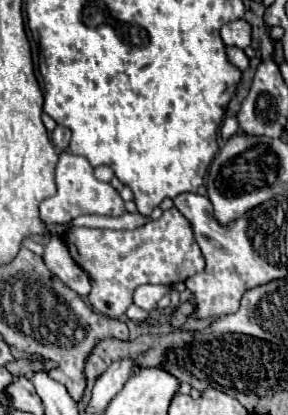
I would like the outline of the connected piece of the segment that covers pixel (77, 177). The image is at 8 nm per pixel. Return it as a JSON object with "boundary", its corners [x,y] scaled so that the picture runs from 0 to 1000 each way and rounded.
{"boundary":[[[212,369],[198,407],[191,407],[191,436],[198,436],[198,465],[184,475],[156,480],[135,499],[142,528],[156,537],[233,537],[274,518],[420,523],[434,513],[434,489],[427,489],[413,460],[378,441],[337,436],[323,422],[316,393],[295,378]]]}

